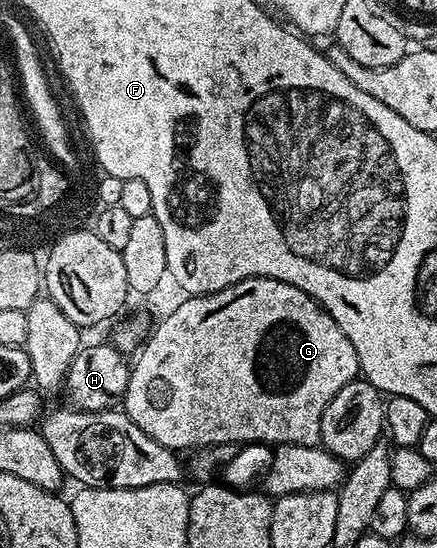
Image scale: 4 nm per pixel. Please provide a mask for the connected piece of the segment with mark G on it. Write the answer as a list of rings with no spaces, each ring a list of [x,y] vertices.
[[[246,278],[237,284],[233,284],[229,288],[221,288],[212,294],[187,296],[182,300],[184,302],[181,303],[172,314],[167,314],[160,320],[159,327],[157,327],[156,330],[154,327],[154,329],[148,333],[141,349],[138,351],[137,357],[134,359],[136,362],[133,362],[131,366],[129,384],[121,399],[122,409],[130,416],[131,422],[137,424],[137,428],[141,428],[141,432],[145,432],[145,436],[153,436],[153,440],[157,440],[157,444],[161,444],[165,448],[176,452],[190,452],[201,446],[226,446],[228,444],[246,444],[249,442],[265,442],[274,444],[275,446],[284,446],[285,444],[301,444],[302,446],[320,445],[319,429],[321,428],[321,416],[325,416],[325,408],[329,404],[329,400],[333,400],[333,396],[337,396],[337,392],[341,392],[341,388],[345,388],[345,384],[354,382],[356,378],[360,377],[357,352],[353,348],[353,344],[349,344],[349,336],[345,336],[345,332],[341,332],[341,328],[337,328],[337,320],[333,320],[333,316],[329,316],[327,311],[324,310],[319,303],[311,299],[309,295],[305,292],[301,292],[301,288],[297,288],[293,284],[285,284],[276,278]]]

